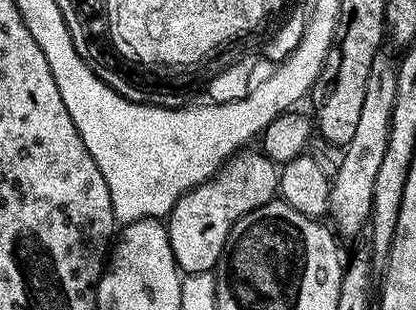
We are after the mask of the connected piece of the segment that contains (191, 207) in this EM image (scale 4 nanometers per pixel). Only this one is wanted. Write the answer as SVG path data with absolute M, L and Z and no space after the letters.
M245 148L226 160L225 165L208 178L194 186L183 199L185 206L185 230L189 233L189 242L206 250L212 256L220 255L225 248L225 237L229 230L247 212L263 204L274 201L278 193L278 167L264 153L252 154L252 149Z

